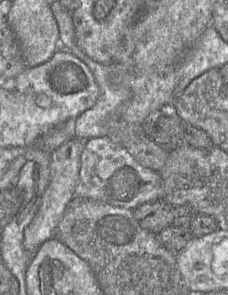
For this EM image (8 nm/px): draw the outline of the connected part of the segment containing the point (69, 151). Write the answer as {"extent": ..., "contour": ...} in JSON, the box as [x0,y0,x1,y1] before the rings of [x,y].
{"extent":[23,138,84,254],"contour":[[[73,138],[57,147],[51,153],[50,183],[42,196],[35,217],[24,230],[23,247],[28,253],[34,254],[45,241],[56,238],[59,222],[62,219],[68,204],[75,196],[84,145],[84,140]]]}

